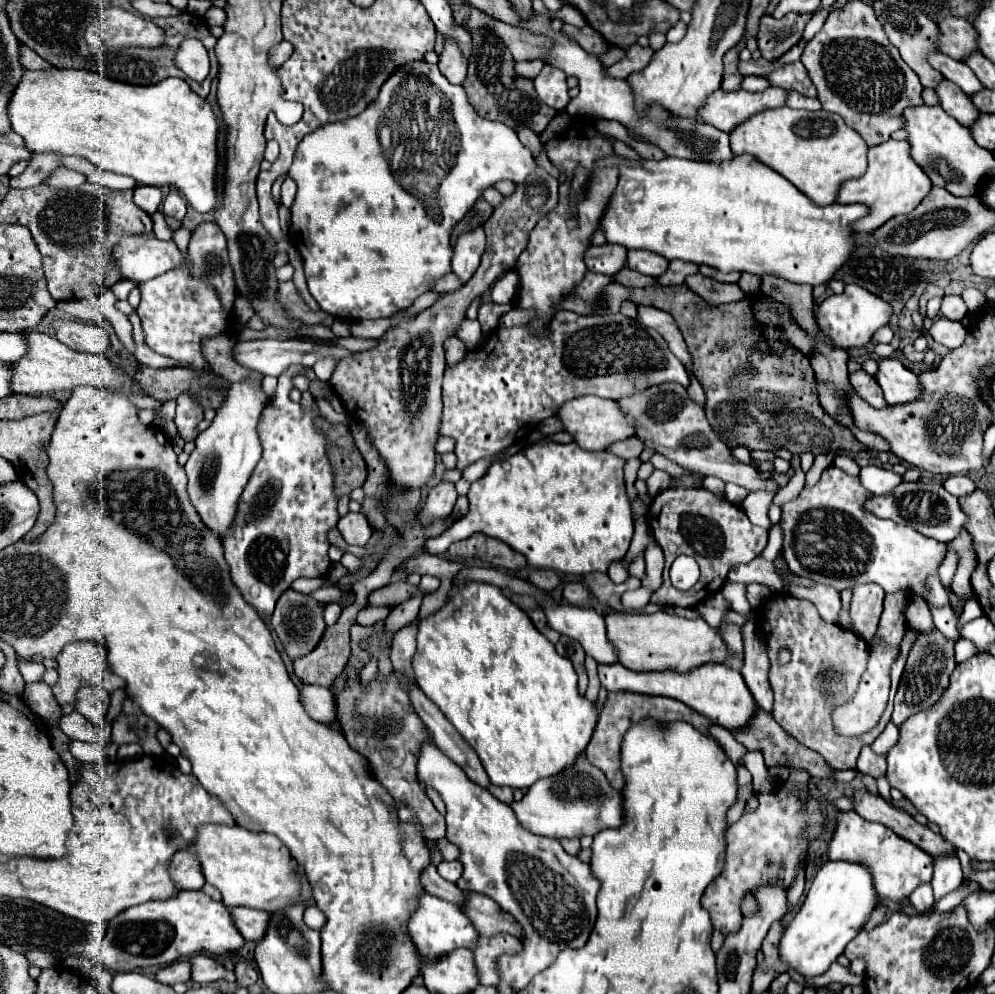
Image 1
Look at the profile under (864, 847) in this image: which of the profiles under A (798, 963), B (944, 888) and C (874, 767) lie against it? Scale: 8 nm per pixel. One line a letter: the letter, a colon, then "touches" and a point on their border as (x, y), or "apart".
A: touches (863, 864)
B: touches (933, 870)
C: apart

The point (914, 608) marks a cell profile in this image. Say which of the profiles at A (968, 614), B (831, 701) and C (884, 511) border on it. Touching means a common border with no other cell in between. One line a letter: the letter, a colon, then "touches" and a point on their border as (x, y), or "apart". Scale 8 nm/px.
A: apart
B: touches (913, 629)
C: apart

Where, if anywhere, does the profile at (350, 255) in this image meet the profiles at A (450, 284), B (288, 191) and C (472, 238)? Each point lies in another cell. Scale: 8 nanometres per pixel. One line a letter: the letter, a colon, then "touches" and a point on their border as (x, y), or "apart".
A: touches (438, 278)
B: touches (295, 190)
C: touches (451, 259)

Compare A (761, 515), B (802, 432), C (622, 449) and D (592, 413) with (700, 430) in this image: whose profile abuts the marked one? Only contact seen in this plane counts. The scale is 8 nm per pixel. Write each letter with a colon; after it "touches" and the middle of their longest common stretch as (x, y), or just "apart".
A: touches (762, 490)
B: touches (715, 430)
C: touches (641, 440)
D: touches (627, 417)

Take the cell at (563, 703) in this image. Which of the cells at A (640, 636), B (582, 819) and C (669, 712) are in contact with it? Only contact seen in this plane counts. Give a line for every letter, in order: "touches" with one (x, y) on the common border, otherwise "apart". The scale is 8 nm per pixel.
A: apart
B: touches (557, 773)
C: touches (592, 733)

